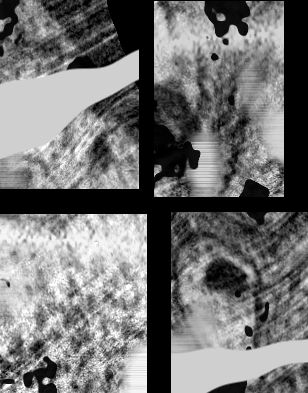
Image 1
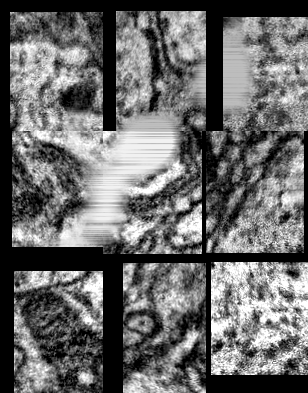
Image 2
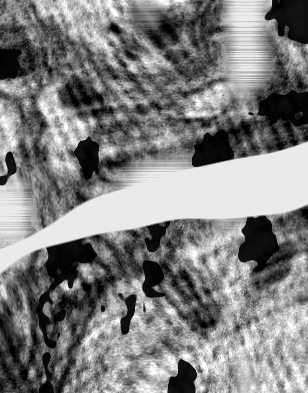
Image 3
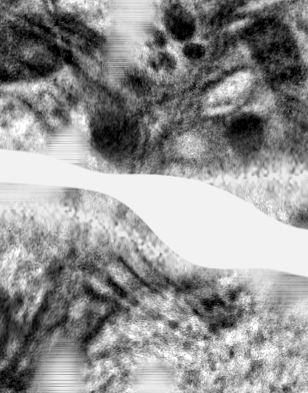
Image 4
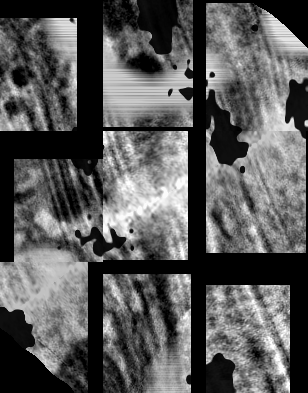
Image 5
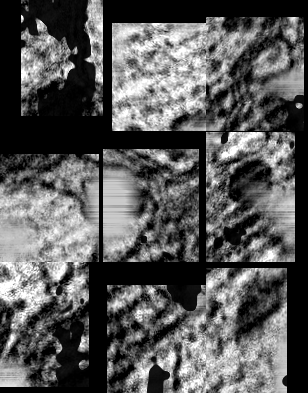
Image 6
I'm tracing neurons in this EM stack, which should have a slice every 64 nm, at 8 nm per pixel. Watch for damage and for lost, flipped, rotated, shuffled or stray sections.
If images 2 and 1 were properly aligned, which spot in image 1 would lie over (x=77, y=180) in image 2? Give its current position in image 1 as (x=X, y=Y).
(x=192, y=225)

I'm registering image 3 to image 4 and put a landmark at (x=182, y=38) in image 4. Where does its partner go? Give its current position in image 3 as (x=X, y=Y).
(x=164, y=45)

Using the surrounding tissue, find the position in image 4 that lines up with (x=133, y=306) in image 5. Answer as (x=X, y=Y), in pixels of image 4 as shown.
(x=73, y=307)

